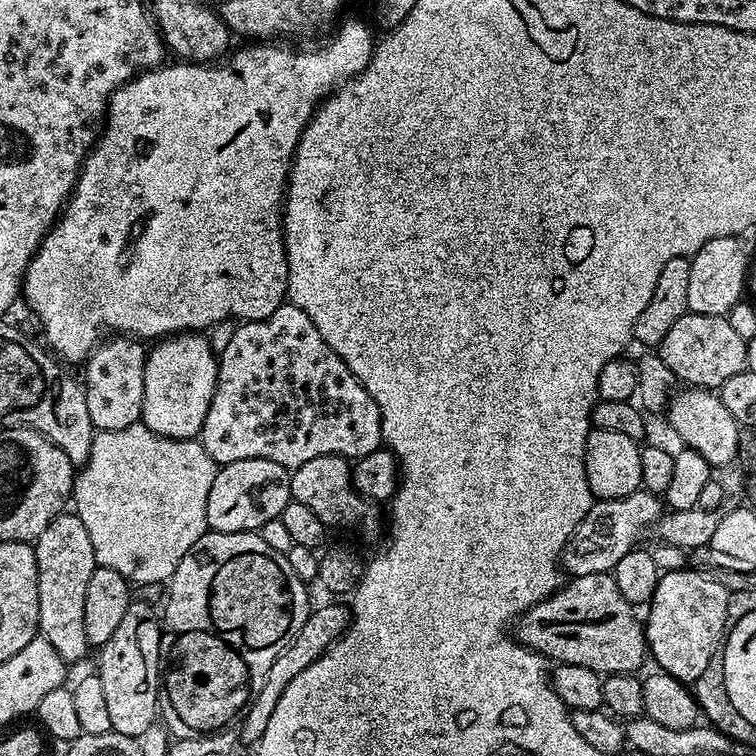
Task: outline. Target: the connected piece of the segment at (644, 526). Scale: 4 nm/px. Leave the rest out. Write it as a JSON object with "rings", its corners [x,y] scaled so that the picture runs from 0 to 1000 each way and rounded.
{"rings":[[[851,646],[820,660],[784,663],[770,690],[753,710],[742,735],[742,750],[753,763],[808,757],[824,734],[835,730],[847,717],[847,709],[866,694],[877,681],[878,669],[872,657]]]}

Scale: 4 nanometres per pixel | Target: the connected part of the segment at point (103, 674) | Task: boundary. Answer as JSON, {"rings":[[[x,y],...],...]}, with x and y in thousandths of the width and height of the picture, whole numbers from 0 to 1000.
{"rings":[[[171,798],[161,824],[151,832],[146,849],[140,849],[132,858],[132,884],[130,892],[135,897],[135,907],[140,922],[140,935],[146,943],[146,960],[156,971],[167,971],[181,976],[189,975],[189,968],[201,963],[201,956],[208,956],[209,938],[212,934],[212,907],[214,903],[214,874],[212,870],[212,837],[214,820],[196,799]]]}

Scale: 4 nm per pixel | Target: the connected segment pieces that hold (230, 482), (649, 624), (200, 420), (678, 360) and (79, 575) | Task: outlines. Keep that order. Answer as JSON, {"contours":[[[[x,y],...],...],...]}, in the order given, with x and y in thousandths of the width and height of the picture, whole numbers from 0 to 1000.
{"contours":[[[[347,606],[304,611],[287,623],[278,659],[272,659],[275,697],[283,704],[339,704],[370,681],[386,661],[382,620]]],[[[913,751],[897,755],[881,757],[874,761],[868,772],[866,786],[858,795],[860,807],[852,823],[853,851],[858,866],[868,873],[866,878],[874,888],[885,890],[889,896],[909,905],[917,905],[919,899],[935,884],[937,876],[947,858],[954,853],[962,835],[962,802],[966,783],[959,775]]],[[[250,437],[224,443],[200,456],[190,478],[190,525],[188,526],[188,560],[204,574],[230,579],[231,582],[253,582],[263,578],[267,563],[272,558],[272,548],[278,542],[278,532],[286,509],[287,467],[280,466],[280,455],[270,444],[258,444]]],[[[909,411],[892,426],[881,447],[876,447],[870,468],[876,479],[886,484],[896,504],[918,513],[951,516],[963,500],[980,495],[989,485],[989,451],[968,435],[962,421],[922,413]]],[[[83,677],[67,688],[45,717],[50,749],[52,837],[58,840],[86,877],[108,872],[119,853],[112,836],[114,776],[128,751],[124,722],[114,696],[98,677]]]]}

